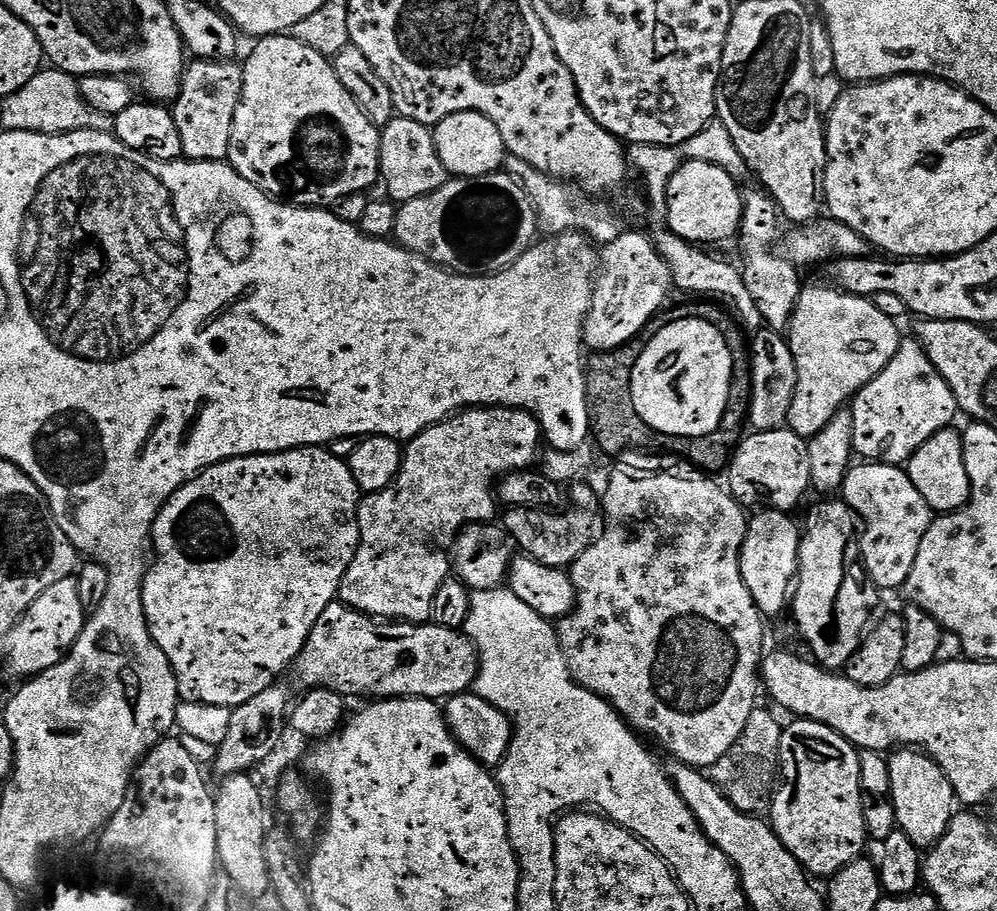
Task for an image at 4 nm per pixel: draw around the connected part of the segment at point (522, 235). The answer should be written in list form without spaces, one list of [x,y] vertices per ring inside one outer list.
[[[501,170],[485,176],[452,178],[434,194],[414,198],[396,210],[395,243],[400,247],[425,256],[431,264],[457,272],[459,276],[493,276],[508,268],[538,240],[536,211],[522,185]]]

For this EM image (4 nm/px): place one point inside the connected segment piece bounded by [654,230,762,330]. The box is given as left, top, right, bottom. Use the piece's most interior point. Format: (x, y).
(693, 269)

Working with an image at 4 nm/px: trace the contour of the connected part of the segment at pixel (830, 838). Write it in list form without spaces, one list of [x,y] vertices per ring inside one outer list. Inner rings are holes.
[[[799,718],[793,719],[791,722],[793,723],[792,725],[787,725],[784,728],[782,742],[780,743],[779,779],[782,783],[777,787],[775,796],[772,797],[770,823],[772,829],[776,832],[776,836],[782,842],[782,846],[786,846],[786,850],[790,850],[790,854],[794,854],[794,858],[803,866],[809,877],[824,876],[823,878],[831,878],[850,862],[861,859],[865,855],[864,843],[869,843],[870,840],[866,830],[866,822],[864,821],[864,791],[860,789],[860,752],[846,738],[842,738],[842,734],[830,730],[830,726],[826,726],[822,722]]]

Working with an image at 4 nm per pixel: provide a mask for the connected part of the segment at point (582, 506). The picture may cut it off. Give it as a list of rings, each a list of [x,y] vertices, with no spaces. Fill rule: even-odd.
[[[577,483],[571,489],[570,500],[576,503],[576,508],[570,509],[565,516],[556,516],[560,514],[543,508],[508,508],[505,511],[502,527],[512,535],[512,541],[523,555],[551,568],[568,570],[591,546],[598,535],[598,492],[584,483]]]

